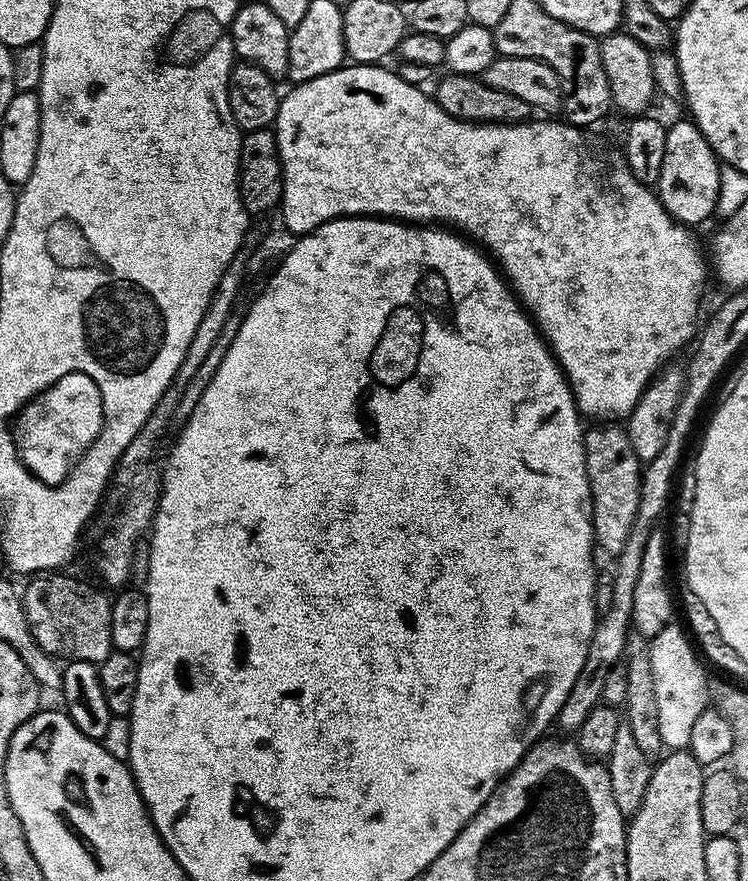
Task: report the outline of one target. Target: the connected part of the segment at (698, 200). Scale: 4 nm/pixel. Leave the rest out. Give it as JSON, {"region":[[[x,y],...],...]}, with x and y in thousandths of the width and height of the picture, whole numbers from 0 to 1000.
{"region":[[[924,135],[904,136],[892,142],[890,176],[885,179],[885,198],[880,210],[882,230],[901,250],[916,257],[936,254],[957,241],[964,183],[949,161],[936,151],[936,144]]]}

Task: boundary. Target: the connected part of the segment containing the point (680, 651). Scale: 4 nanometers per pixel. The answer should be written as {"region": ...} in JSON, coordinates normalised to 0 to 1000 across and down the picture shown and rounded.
{"region":[[[908,707],[892,708],[878,722],[870,723],[872,763],[869,770],[874,774],[874,788],[878,789],[880,824],[884,842],[893,851],[914,851],[922,842],[922,829],[928,829],[928,815],[948,802],[947,788],[948,764],[941,764],[920,722],[906,711]]]}

